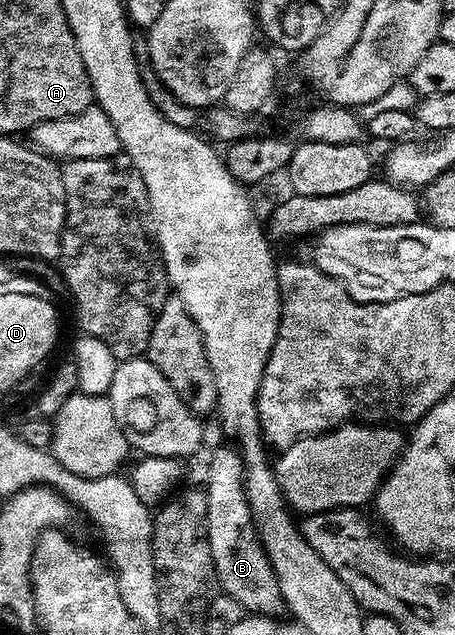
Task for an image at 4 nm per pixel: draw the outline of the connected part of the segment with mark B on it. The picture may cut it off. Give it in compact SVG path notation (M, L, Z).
M233 444L218 446L210 454L210 467L206 470L204 489L208 496L208 544L212 552L214 576L221 593L232 596L232 600L240 600L245 610L252 614L265 614L267 618L281 619L281 614L287 613L286 601L280 592L280 584L276 580L276 572L272 568L269 556L262 549L258 536L258 528L254 524L252 508L248 504L246 495L246 465L242 453Z

